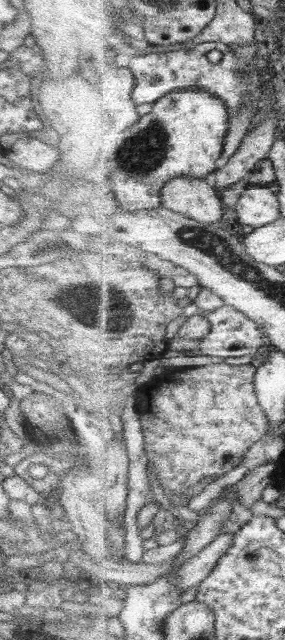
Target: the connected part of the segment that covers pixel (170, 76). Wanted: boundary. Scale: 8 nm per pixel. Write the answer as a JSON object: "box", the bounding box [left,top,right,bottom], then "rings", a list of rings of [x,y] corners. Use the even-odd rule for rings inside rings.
{"box":[124,41,261,116],"rings":[[[209,41],[201,43],[193,49],[179,49],[178,51],[168,51],[164,53],[133,53],[125,56],[124,62],[135,74],[136,86],[132,96],[137,105],[143,103],[154,104],[159,98],[170,94],[175,90],[185,88],[195,88],[204,92],[211,92],[218,95],[231,111],[231,116],[244,106],[244,101],[249,98],[256,105],[256,113],[259,112],[260,105],[257,104],[261,97],[261,75],[256,70],[255,65],[242,61],[236,54],[232,46],[219,41]],[[219,50],[222,58],[216,64],[209,61],[207,53]]]}

